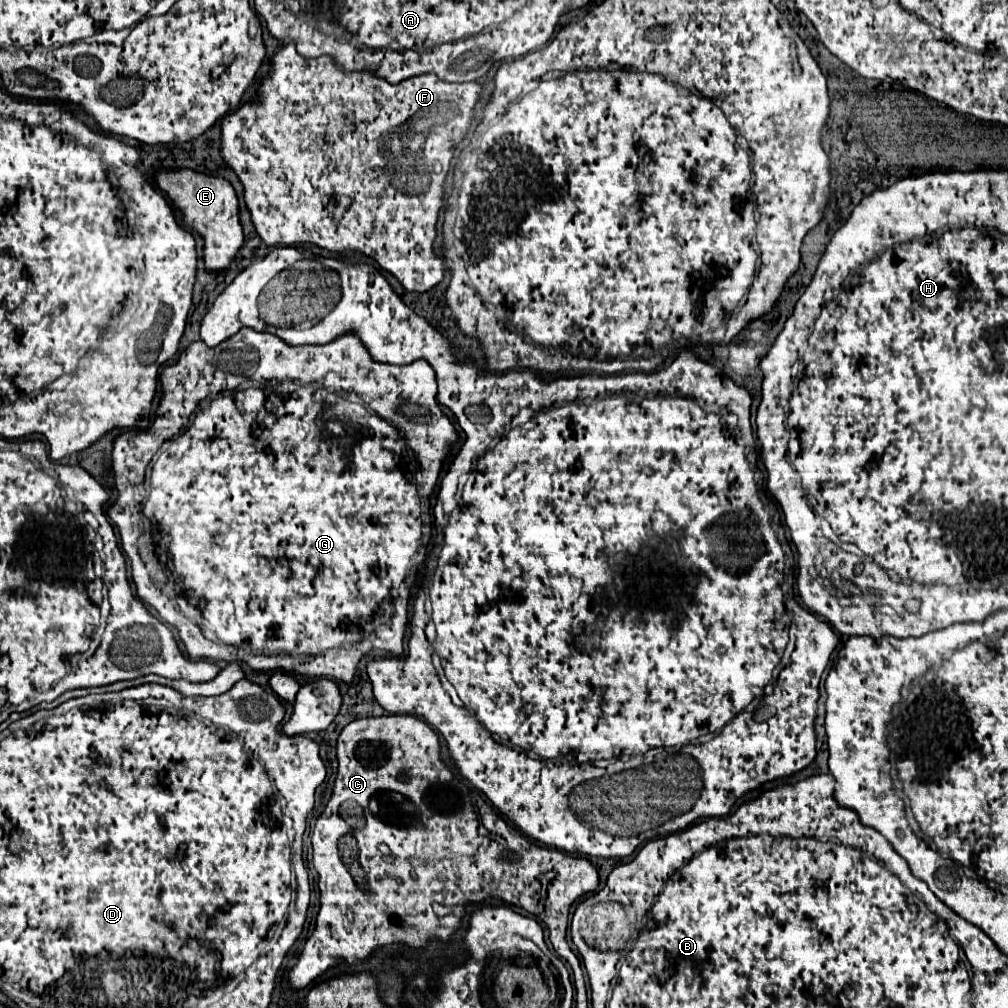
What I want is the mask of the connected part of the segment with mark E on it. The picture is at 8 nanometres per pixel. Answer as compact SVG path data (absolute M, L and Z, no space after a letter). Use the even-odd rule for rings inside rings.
M159 168L153 174L153 180L157 188L163 190L169 200L181 210L185 226L189 226L203 238L203 264L207 272L219 274L227 270L245 242L243 226L239 220L239 200L235 196L233 186L223 176L211 176L189 168Z

